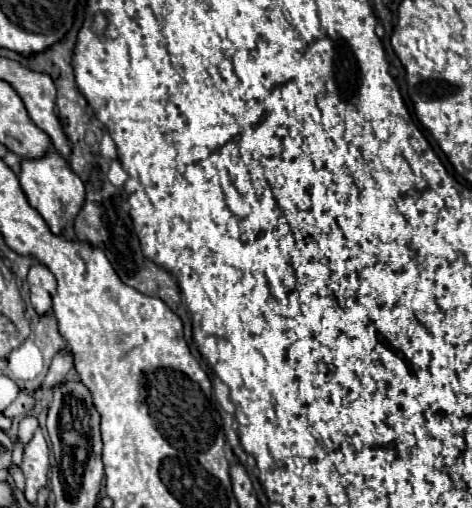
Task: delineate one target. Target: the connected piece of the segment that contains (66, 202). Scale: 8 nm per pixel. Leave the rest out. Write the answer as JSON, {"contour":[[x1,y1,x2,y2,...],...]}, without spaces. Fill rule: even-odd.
{"contour":[[51,150,47,156,39,160,23,160,21,174,19,174,21,188,29,200,29,204,45,218,49,230,53,234,63,234,65,230,75,226,75,220,85,206,85,184,83,180,69,168,67,160,57,152]]}

